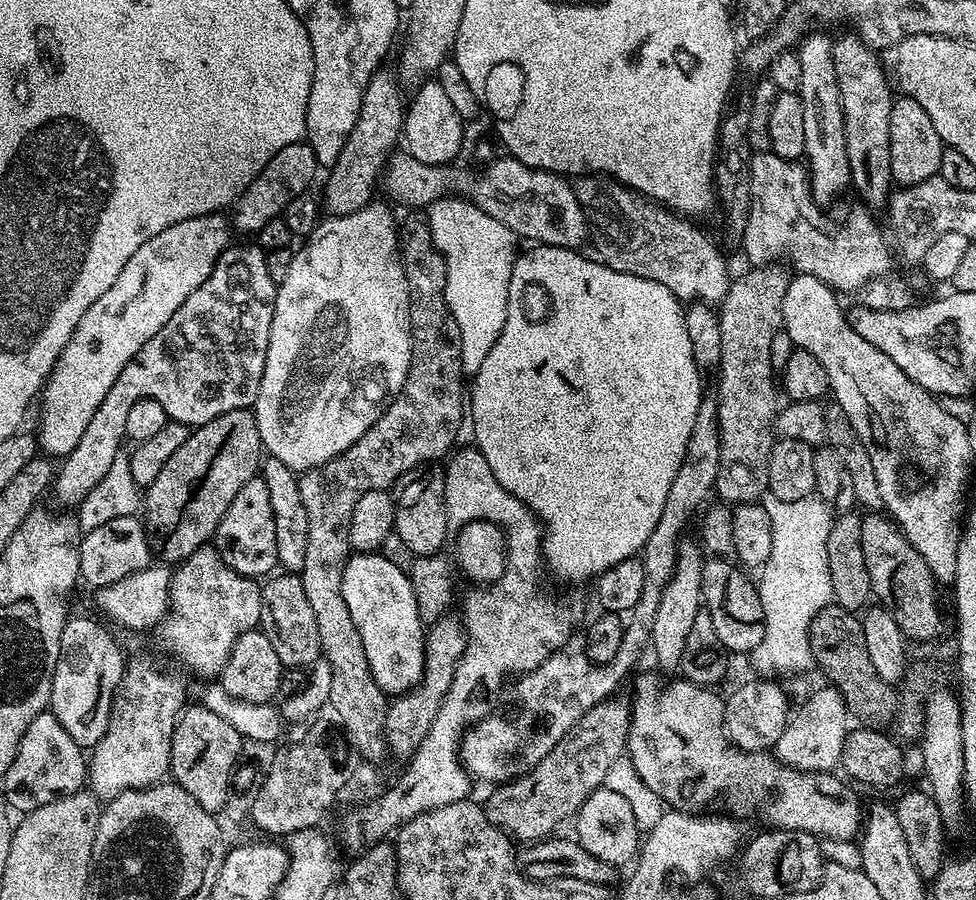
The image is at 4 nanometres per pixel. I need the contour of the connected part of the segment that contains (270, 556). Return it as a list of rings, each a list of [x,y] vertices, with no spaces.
[[[258,474],[253,480],[246,482],[242,490],[238,490],[234,502],[230,502],[230,510],[226,510],[218,526],[214,547],[217,554],[226,562],[226,566],[230,566],[230,570],[243,576],[267,577],[277,567],[276,519],[274,506],[270,504],[270,490],[263,475]]]

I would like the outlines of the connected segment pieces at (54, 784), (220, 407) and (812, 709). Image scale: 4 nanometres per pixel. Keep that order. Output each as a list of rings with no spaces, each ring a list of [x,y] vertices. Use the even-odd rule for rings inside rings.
[[[45,710],[26,726],[26,734],[22,734],[22,742],[18,742],[14,762],[10,762],[10,770],[2,777],[2,797],[13,813],[27,814],[38,810],[38,806],[58,802],[58,798],[81,791],[87,774],[85,749],[66,734],[62,722],[58,722],[51,710]]]
[[[259,243],[235,244],[224,249],[210,270],[210,278],[174,310],[174,318],[126,362],[126,370],[118,374],[118,382],[110,384],[110,394],[102,398],[102,406],[94,408],[94,418],[84,424],[86,430],[78,446],[68,450],[61,463],[64,465],[59,465],[54,476],[54,492],[66,503],[79,506],[102,482],[110,462],[121,455],[126,418],[134,402],[159,402],[169,421],[189,426],[255,405],[266,366],[278,285],[270,278],[268,252]]]
[[[825,686],[807,697],[800,715],[791,713],[788,725],[774,747],[774,755],[782,764],[805,774],[832,772],[840,763],[842,746],[850,731],[850,713],[844,696],[837,688]]]

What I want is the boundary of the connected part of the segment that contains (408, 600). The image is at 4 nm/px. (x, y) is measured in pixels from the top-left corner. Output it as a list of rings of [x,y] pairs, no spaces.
[[[361,552],[359,554],[349,555],[346,566],[344,567],[344,573],[342,574],[342,598],[346,598],[346,606],[350,606],[350,618],[354,618],[354,626],[358,626],[358,635],[362,638],[362,650],[366,650],[366,662],[370,662],[370,672],[374,674],[374,682],[378,682],[380,689],[389,697],[395,698],[404,695],[404,693],[410,691],[411,688],[415,688],[418,681],[422,678],[422,674],[424,673],[424,637],[426,635],[426,625],[420,620],[420,615],[418,614],[418,602],[414,602],[414,590],[412,589],[412,581],[409,573],[405,571],[405,569],[403,572],[394,561],[387,560],[386,557],[380,555],[384,554],[377,554],[376,552]]]

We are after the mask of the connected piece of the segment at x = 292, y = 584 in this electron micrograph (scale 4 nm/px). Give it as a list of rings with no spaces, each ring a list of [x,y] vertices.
[[[273,575],[267,581],[269,584],[265,583],[260,589],[259,627],[266,634],[266,638],[270,638],[270,646],[274,646],[274,651],[278,653],[280,663],[285,668],[307,669],[322,656],[318,622],[314,622],[314,609],[306,598],[306,590],[302,586],[299,575],[279,575]]]

